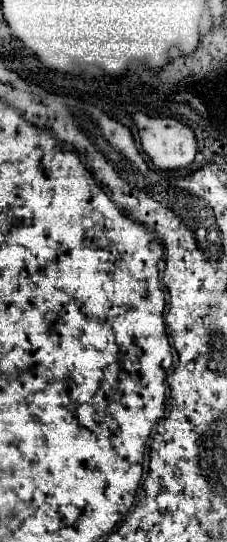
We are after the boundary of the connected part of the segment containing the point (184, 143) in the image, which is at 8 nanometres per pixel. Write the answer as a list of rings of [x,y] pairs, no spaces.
[[[135,112],[133,120],[139,128],[143,152],[161,170],[185,168],[195,160],[197,140],[189,126],[175,118],[151,118]]]

